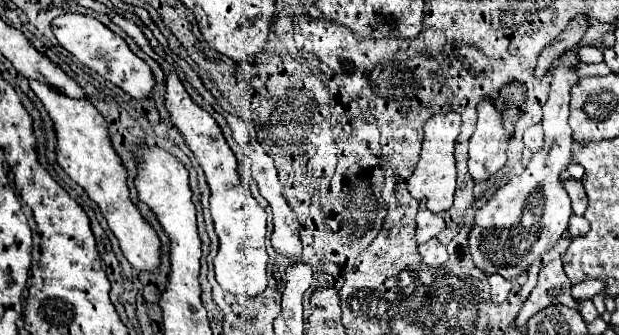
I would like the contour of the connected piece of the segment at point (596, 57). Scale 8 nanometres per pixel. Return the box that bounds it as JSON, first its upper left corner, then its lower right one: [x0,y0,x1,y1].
[581,46,603,64]

